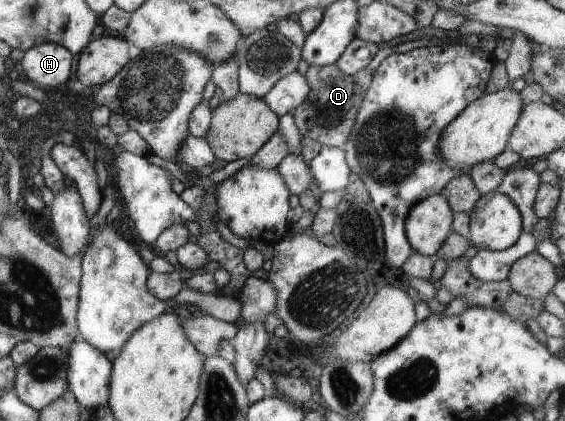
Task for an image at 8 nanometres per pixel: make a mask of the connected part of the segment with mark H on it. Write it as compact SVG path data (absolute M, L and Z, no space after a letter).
M41 43L27 49L21 63L29 80L42 87L55 88L69 80L73 54L61 44Z

